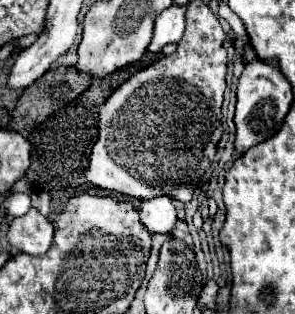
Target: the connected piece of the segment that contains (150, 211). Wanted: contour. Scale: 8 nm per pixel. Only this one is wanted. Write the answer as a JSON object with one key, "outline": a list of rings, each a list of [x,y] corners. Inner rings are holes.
{"outline":[[[155,197],[155,199],[143,201],[139,209],[139,221],[141,225],[145,225],[147,231],[167,235],[175,227],[175,221],[177,221],[173,199]]]}

